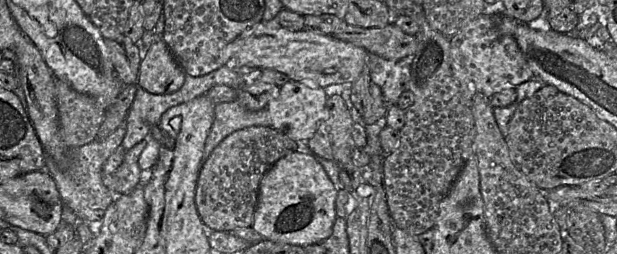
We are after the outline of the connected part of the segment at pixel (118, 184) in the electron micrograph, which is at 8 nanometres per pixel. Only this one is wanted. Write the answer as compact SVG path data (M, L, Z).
M146 140L131 147L125 152L122 163L115 172L104 177L103 184L114 195L128 193L144 182L145 176L139 168L138 160L145 147Z

